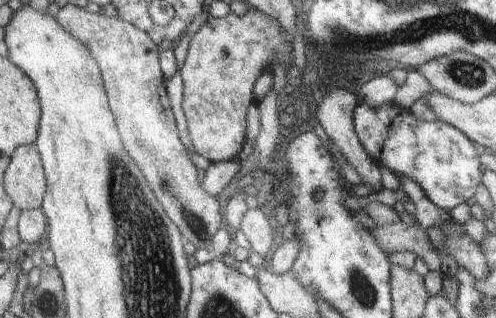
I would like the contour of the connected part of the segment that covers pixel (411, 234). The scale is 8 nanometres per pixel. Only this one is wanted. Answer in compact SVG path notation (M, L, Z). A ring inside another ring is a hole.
M398 221L376 226L375 230L369 232L385 255L406 250L422 259L428 270L438 272L441 265L439 255L424 230L416 221L412 225Z

